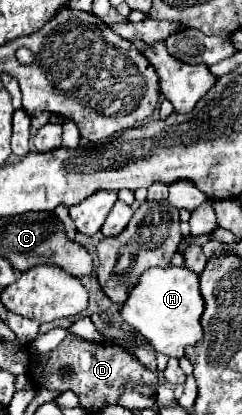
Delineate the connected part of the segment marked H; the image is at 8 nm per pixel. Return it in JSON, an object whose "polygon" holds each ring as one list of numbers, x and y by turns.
{"polygon":[[150,268,146,270,136,286,128,290,128,298,120,308,120,316,136,332,148,338,156,352,182,358,184,348,202,338,200,316,204,302,200,298,198,276,188,268]]}

